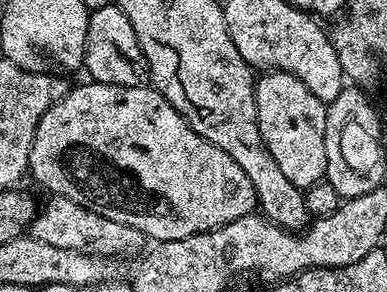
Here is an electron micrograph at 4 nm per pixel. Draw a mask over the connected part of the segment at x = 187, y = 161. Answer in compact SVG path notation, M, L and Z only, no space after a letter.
M86 81L83 87L74 88L73 86L70 90L67 90L61 99L53 100L35 122L34 137L30 141L28 171L31 176L34 174L35 181L44 190L51 191L49 193L51 196L71 199L72 202L79 203L82 207L90 207L96 213L100 213L112 221L120 221L124 225L135 227L151 240L164 243L173 239L192 237L196 233L215 231L217 227L223 227L240 217L251 214L256 207L254 186L248 177L248 173L244 173L244 169L240 169L240 165L236 165L236 161L232 161L232 157L228 157L228 153L224 153L224 149L212 145L212 141L208 141L204 137L200 137L200 133L196 133L196 129L192 129L188 125L186 118L157 89L150 85L117 87L111 83Z

